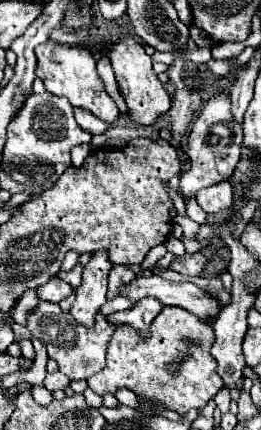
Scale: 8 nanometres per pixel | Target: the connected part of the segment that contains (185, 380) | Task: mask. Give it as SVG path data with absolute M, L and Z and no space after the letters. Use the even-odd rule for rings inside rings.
M162 308L162 312L154 318L150 326L150 338L140 342L136 330L128 324L118 326L110 344L108 358L102 372L88 378L88 386L104 396L106 392L116 394L118 388L130 388L138 396L160 402L164 408L174 410L178 414L186 414L188 410L204 408L224 386L220 376L216 374L216 362L210 354L210 346L214 344L214 330L210 324L204 324L194 314L182 308ZM186 342L194 342L188 346ZM188 352L188 358L182 362L176 376L170 376L166 366L180 354Z

